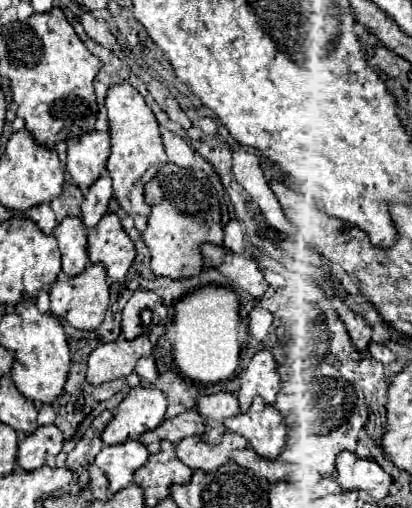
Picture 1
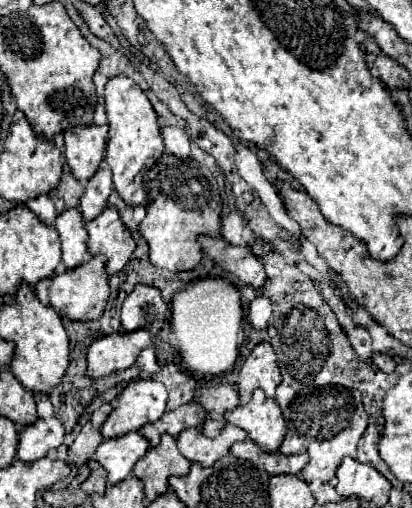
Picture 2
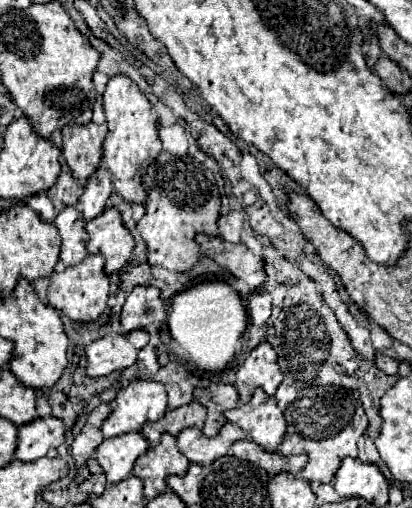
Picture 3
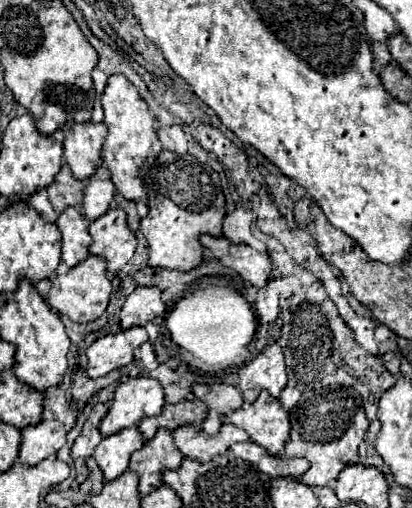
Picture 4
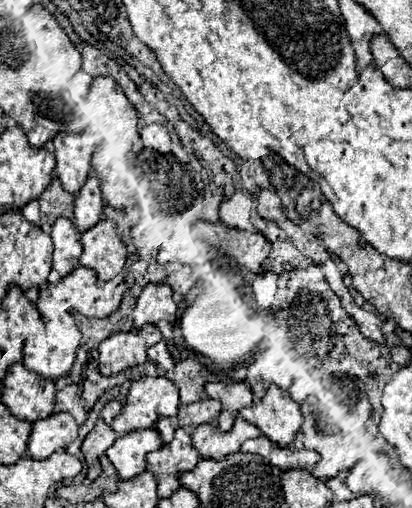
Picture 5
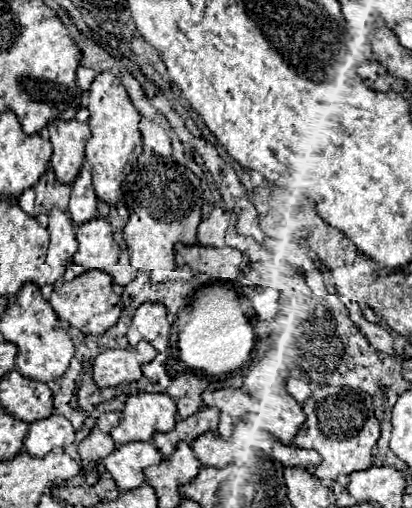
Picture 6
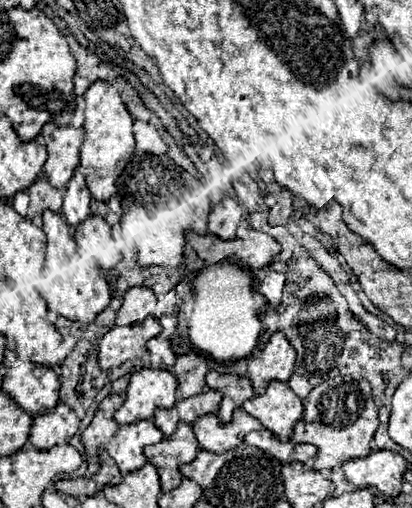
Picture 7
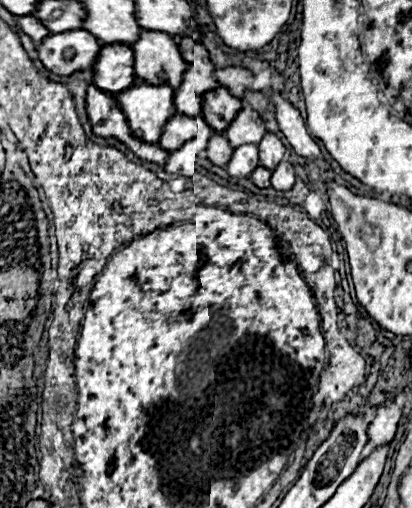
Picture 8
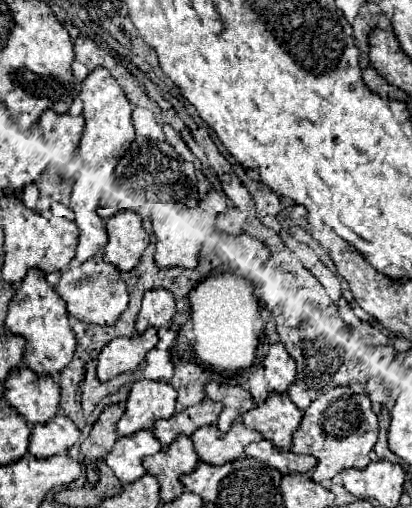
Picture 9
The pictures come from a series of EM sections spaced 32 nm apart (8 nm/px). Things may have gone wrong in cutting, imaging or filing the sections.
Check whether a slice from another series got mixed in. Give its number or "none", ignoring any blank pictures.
8

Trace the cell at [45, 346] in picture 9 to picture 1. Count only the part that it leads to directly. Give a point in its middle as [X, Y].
[42, 361]

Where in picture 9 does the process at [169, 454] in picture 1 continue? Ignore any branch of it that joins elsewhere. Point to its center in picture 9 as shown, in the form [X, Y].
[167, 466]

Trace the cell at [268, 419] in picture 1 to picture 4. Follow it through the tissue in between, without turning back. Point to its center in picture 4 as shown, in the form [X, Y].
[266, 421]

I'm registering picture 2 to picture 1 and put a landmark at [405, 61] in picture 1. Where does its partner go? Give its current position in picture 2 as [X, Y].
[405, 68]

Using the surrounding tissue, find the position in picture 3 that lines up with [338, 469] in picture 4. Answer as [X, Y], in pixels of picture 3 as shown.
[337, 464]

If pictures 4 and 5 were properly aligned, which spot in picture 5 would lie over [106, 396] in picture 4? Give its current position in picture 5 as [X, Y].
[121, 395]

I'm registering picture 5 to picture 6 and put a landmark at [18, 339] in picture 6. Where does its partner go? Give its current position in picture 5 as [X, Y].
[4, 343]

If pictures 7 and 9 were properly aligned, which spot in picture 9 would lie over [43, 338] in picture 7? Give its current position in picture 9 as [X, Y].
[62, 340]

